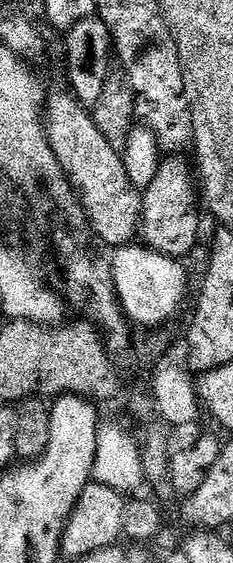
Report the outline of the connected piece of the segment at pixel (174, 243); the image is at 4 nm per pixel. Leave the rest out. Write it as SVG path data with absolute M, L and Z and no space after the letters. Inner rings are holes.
M182 158L161 159L158 174L154 174L154 182L143 189L144 201L138 236L143 247L152 248L172 260L183 261L184 256L190 255L196 248L196 239L200 236L201 209L198 207L198 184L193 169L190 164L188 169L187 162L178 159Z

